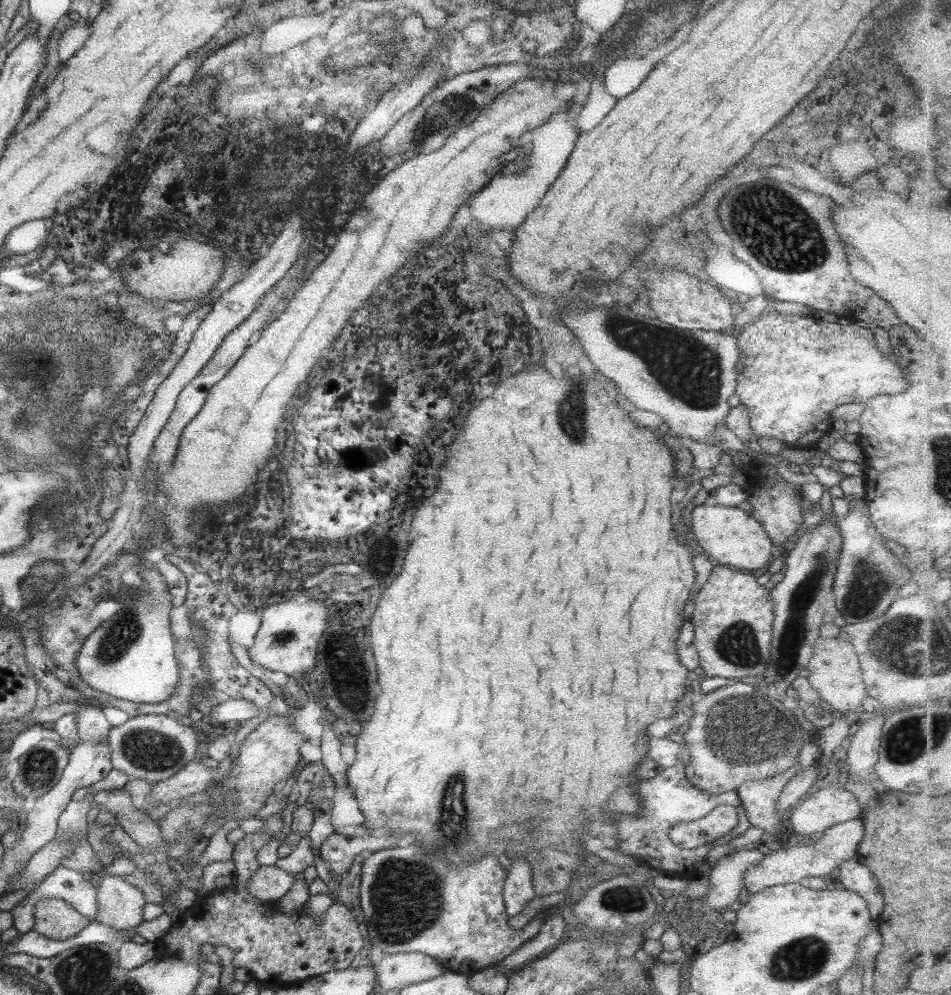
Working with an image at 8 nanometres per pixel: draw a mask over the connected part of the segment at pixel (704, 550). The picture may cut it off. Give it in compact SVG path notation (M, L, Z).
M709 502L695 506L691 513L689 535L692 544L713 564L727 566L744 572L757 570L767 564L773 543L763 527L747 511L737 507L717 506Z

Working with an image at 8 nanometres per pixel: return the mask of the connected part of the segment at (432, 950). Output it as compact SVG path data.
M405 842L372 852L361 864L359 886L359 906L369 932L369 941L383 954L422 953L435 958L446 970L466 975L500 963L536 935L545 921L544 912L541 912L521 929L509 927L502 899L505 878L505 871L494 852L493 855L483 855L468 866L443 864L433 856L427 856L421 848L417 848L417 844Z

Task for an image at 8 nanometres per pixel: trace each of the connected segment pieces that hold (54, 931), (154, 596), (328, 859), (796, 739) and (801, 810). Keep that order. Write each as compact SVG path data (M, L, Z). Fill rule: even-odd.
M59 898L39 899L33 907L32 931L51 941L65 941L76 936L90 922Z
M137 565L137 568L141 570L139 576L143 581L128 587L121 587L121 591L115 596L121 602L121 609L115 612L113 617L102 621L99 627L95 627L87 635L81 652L77 653L75 670L77 670L79 678L97 692L103 692L107 696L113 696L119 700L129 700L133 703L159 704L169 698L176 683L179 682L175 659L175 638L169 631L169 610L172 606L167 586L161 574L155 569L149 569L143 565Z
M334 833L319 848L319 856L329 871L341 875L350 868L355 856L359 856L363 850L369 848L369 844L371 844L369 833L350 838Z
M735 681L704 694L691 708L689 727L678 738L689 751L684 775L691 787L719 795L737 790L745 781L777 775L795 763L803 730L793 711L768 696L762 686Z
M829 785L794 806L789 826L800 836L823 833L838 823L858 819L857 815L859 806L855 796L841 785Z

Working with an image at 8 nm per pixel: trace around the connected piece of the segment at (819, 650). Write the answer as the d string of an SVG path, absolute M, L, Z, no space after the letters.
M837 636L827 639L818 638L813 643L811 652L813 653L805 666L809 684L819 693L819 698L826 708L830 709L830 706L841 708L841 712L845 712L845 717L847 717L847 710L851 710L851 706L862 704L863 696L865 696L862 670L857 662L857 655L855 655L853 647Z

